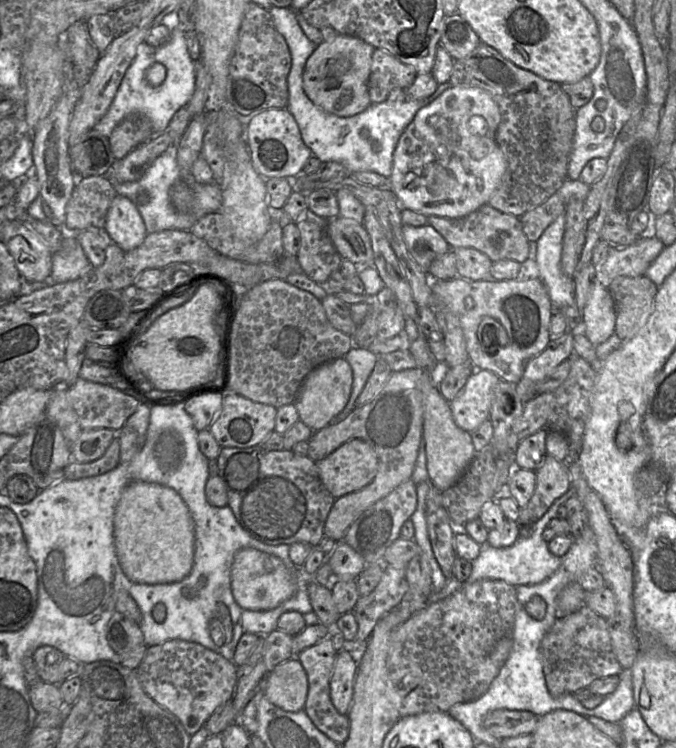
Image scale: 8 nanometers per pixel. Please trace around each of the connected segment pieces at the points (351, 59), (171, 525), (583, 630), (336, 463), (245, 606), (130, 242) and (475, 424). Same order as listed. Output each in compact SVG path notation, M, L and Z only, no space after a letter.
M339 33L333 40L322 41L305 63L302 80L307 97L326 113L339 117L363 112L372 104L369 77L375 49L358 37Z
M134 481L126 486L114 513L114 544L124 574L140 584L183 580L192 570L195 532L189 509L172 488Z
M587 605L555 620L540 642L539 655L547 689L554 698L574 694L597 679L617 676L623 672L613 652L606 619Z
M351 439L316 462L321 481L334 499L368 485L378 471L373 448L361 439Z
M243 548L234 555L231 567L231 590L242 610L267 611L278 607L293 596L297 579L278 557L254 548Z
M119 194L108 209L105 229L124 252L138 247L147 235L144 220L136 205Z
M474 370L457 396L449 402L454 421L461 429L471 433L489 419L499 380L489 370Z

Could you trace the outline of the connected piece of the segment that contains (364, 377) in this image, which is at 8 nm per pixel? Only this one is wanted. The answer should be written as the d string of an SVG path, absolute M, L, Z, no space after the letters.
M352 347L344 356L353 372L353 383L349 400L344 409L334 418L332 423L344 419L354 408L355 401L362 392L379 356L368 349Z

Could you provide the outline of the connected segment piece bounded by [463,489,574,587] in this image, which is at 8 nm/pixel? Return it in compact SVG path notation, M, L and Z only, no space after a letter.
M573 490L557 499L549 510L533 525L533 532L529 537L518 538L510 547L495 548L488 544L482 546L479 556L471 563L472 571L467 579L465 587L482 580L501 580L514 587L520 585L535 585L549 578L559 568L562 558L553 555L548 549L548 542L543 538L543 532L550 521L556 517L558 508L572 495Z

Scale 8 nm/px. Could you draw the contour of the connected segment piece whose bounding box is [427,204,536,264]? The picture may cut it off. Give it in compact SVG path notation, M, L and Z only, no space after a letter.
M486 204L463 218L429 216L428 225L435 228L455 248L474 248L490 258L492 262L509 259L523 264L534 256L535 242L530 242L522 227L520 217L500 212Z

